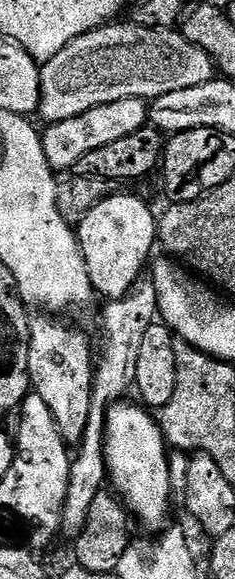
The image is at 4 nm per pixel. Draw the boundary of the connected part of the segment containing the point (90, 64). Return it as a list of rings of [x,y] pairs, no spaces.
[[[132,21],[126,23],[110,22],[103,27],[96,27],[93,31],[83,33],[79,37],[75,37],[75,41],[68,43],[63,49],[59,49],[59,53],[55,53],[55,57],[44,60],[41,67],[41,105],[39,108],[40,118],[45,118],[46,124],[58,123],[59,121],[67,121],[71,117],[79,117],[79,113],[87,113],[87,109],[95,109],[99,105],[107,105],[115,101],[123,101],[124,99],[143,99],[152,101],[163,97],[163,93],[175,93],[175,89],[191,89],[191,85],[203,85],[207,81],[215,78],[215,62],[203,49],[199,49],[195,45],[191,45],[191,41],[187,41],[180,30],[162,29],[160,27],[138,27]]]

